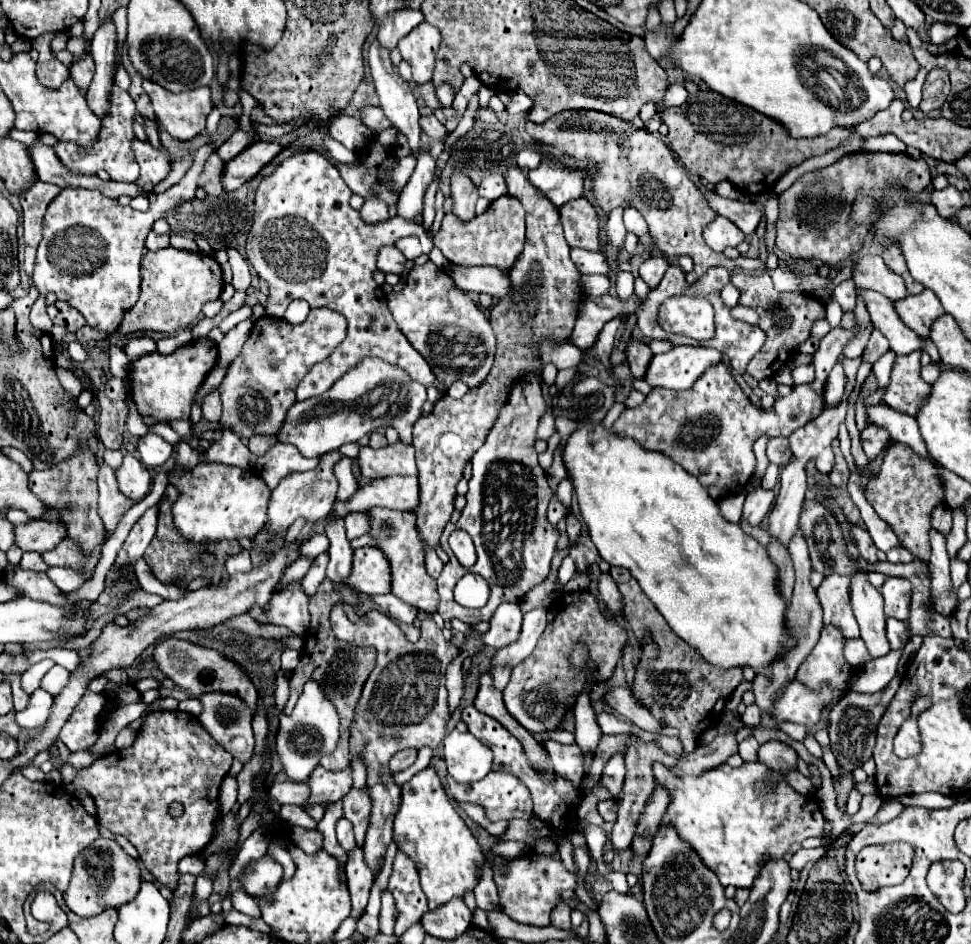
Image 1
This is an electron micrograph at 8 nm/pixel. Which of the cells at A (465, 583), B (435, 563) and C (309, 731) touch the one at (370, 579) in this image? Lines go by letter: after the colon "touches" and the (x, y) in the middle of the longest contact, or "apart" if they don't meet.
A: apart
B: apart
C: apart

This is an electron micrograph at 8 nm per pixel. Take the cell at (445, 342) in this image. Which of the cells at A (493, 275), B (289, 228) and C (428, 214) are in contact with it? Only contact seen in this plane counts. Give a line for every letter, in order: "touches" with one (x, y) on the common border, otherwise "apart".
A: touches (453, 283)
B: touches (413, 346)
C: apart

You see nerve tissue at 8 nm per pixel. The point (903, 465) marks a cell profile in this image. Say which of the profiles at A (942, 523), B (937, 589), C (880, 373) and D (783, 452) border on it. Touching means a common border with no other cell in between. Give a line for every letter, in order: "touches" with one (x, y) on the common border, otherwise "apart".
A: touches (931, 513)
B: touches (930, 545)
C: apart
D: apart

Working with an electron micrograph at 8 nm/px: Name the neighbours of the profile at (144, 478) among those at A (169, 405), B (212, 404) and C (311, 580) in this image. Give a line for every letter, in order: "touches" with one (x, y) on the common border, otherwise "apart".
A: apart
B: apart
C: apart

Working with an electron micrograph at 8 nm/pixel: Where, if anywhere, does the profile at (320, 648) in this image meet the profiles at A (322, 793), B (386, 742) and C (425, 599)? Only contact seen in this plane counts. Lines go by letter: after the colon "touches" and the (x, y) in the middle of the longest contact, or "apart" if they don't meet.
A: touches (332, 770)
B: touches (365, 681)
C: apart

